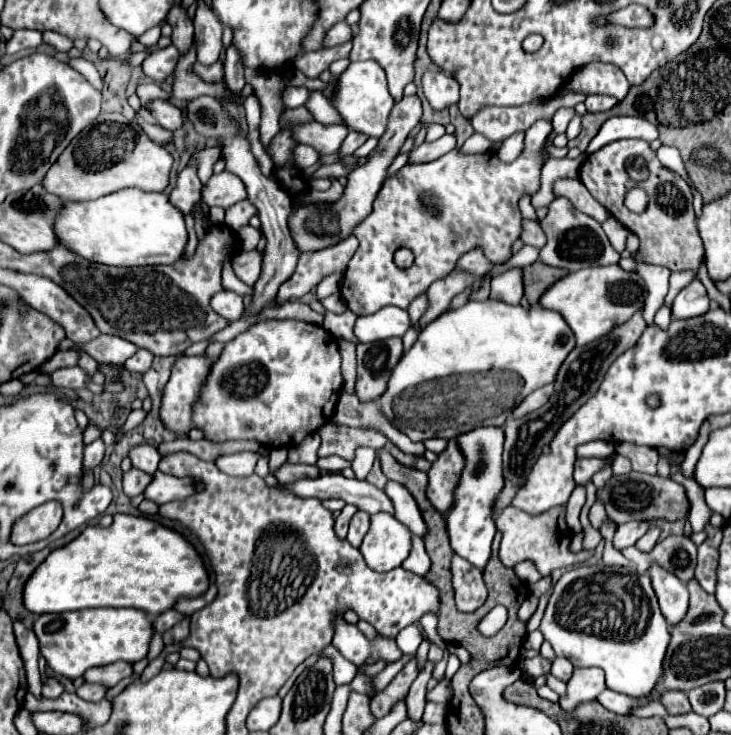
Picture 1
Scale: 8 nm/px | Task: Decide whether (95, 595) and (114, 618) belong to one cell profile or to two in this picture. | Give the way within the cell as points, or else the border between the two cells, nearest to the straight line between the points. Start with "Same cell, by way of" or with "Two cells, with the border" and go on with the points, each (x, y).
Two cells, with the border (36, 615), (52, 615), (52, 613), (111, 607), (143, 611), (146, 617), (153, 621)

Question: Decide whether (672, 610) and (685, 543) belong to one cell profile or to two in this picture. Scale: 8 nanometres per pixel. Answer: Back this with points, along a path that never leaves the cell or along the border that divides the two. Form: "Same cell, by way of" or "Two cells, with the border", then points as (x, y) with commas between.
Two cells, with the border (648, 574), (651, 566), (656, 565), (656, 567), (661, 567), (671, 572), (673, 576), (676, 576), (676, 579), (687, 585)

